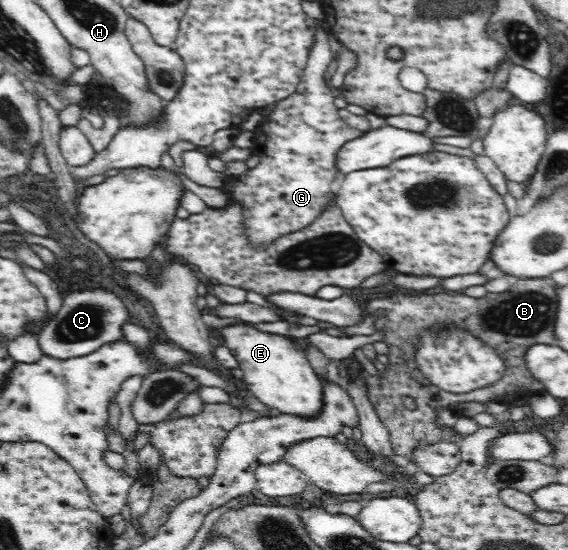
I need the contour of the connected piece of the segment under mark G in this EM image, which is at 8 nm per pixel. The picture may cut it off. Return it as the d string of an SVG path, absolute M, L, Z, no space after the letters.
M318 25L307 65L301 76L301 81L297 84L297 89L293 95L289 95L273 105L270 113L266 116L267 121L255 130L252 153L260 157L259 165L247 173L230 177L223 187L224 192L231 195L233 203L241 203L247 209L245 211L245 215L247 215L245 225L247 225L247 233L251 235L251 241L255 245L265 245L271 239L292 234L293 231L299 231L319 218L321 211L325 208L325 203L328 203L329 195L332 194L331 182L339 175L337 153L345 143L361 137L363 134L341 119L338 108L334 104L336 90L324 76L331 60L335 58L329 44L330 34L331 31L326 31L322 25Z

